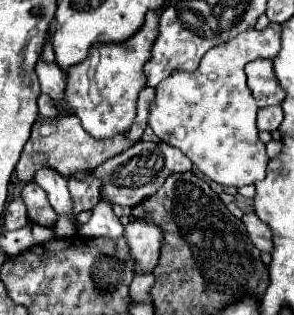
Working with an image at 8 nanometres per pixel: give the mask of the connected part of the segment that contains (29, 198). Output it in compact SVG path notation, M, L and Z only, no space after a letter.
M29 182L23 192L21 192L21 198L25 200L27 204L27 214L31 216L33 222L41 224L41 226L53 226L55 220L57 220L57 214L55 210L51 208L49 200L47 200L47 194L35 184L35 182Z

